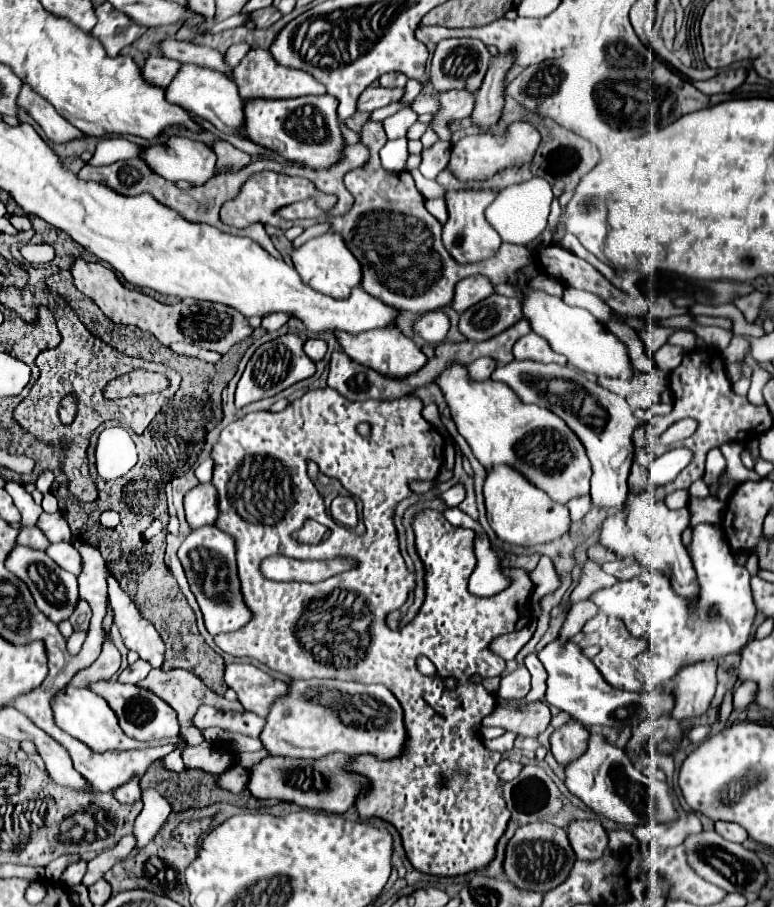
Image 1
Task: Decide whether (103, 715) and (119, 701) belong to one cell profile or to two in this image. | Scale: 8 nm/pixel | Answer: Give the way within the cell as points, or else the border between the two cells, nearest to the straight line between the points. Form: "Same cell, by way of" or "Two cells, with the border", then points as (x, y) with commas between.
Two cells, with the border (87, 688), (90, 688), (90, 691), (96, 692), (106, 700), (106, 703), (115, 711), (124, 733), (127, 733), (131, 738), (151, 743)

